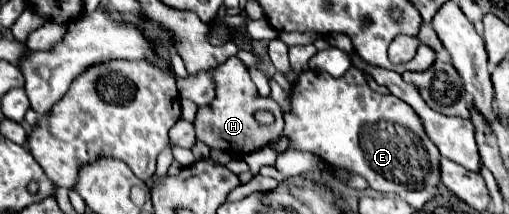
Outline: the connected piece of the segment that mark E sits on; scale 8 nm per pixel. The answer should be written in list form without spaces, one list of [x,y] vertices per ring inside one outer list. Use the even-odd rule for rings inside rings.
[[[354,67],[338,79],[322,71],[302,71],[292,87],[290,111],[284,113],[284,133],[268,145],[276,145],[282,137],[288,139],[288,149],[310,151],[350,169],[382,193],[404,195],[440,185],[440,153],[424,133],[420,117],[398,97],[372,91]]]

